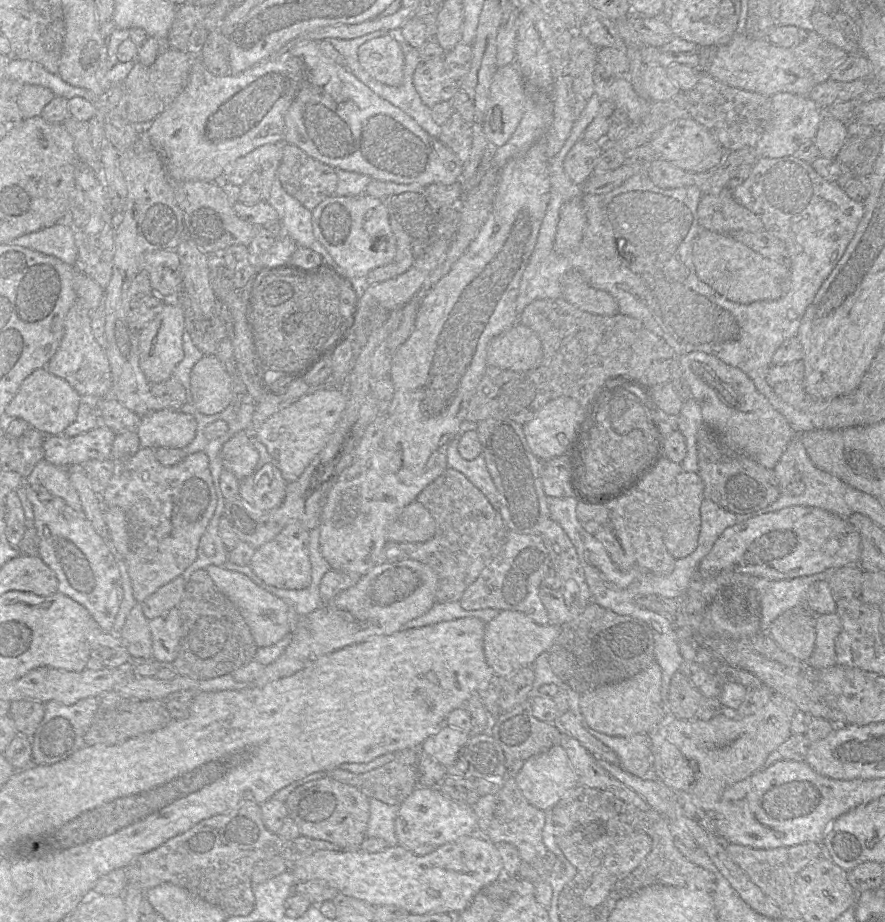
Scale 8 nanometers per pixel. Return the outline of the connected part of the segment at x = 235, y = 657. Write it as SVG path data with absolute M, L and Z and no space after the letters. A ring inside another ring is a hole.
M205 569L195 571L187 580L178 610L181 619L181 638L177 657L170 664L177 675L207 680L231 674L254 660L258 647L248 625L236 606L215 586Z

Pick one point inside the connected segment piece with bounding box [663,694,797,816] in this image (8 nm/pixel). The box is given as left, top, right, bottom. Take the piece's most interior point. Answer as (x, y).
(724, 750)

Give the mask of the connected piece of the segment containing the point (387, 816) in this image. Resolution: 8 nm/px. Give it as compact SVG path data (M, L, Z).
M369 798L369 810L366 837L380 838L387 843L388 847L398 845L394 823L399 806Z

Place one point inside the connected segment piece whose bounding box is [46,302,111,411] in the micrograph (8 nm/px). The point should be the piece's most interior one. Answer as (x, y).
(80, 360)

